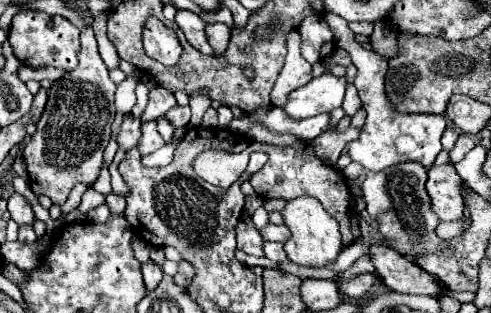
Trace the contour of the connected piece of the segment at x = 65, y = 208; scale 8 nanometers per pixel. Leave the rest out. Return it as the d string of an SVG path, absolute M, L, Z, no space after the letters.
M78 183L74 186L66 202L60 205L62 211L62 215L58 218L60 221L64 222L64 216L66 216L66 214L70 213L72 210L78 208L81 197L88 188L90 188L90 186L83 183Z

